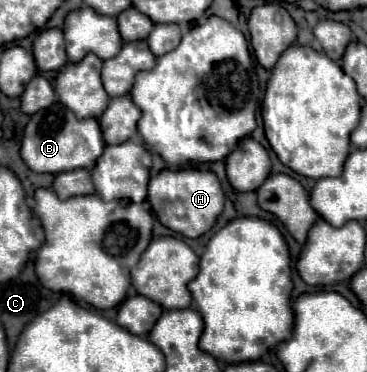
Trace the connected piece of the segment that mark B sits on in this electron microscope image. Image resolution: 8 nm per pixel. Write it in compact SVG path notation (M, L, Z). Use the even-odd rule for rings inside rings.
M53 103L47 109L31 115L31 121L25 127L21 157L29 169L35 173L61 173L73 169L93 169L97 157L101 155L105 141L101 139L101 129L97 119L77 119L73 111L69 111L61 103Z

